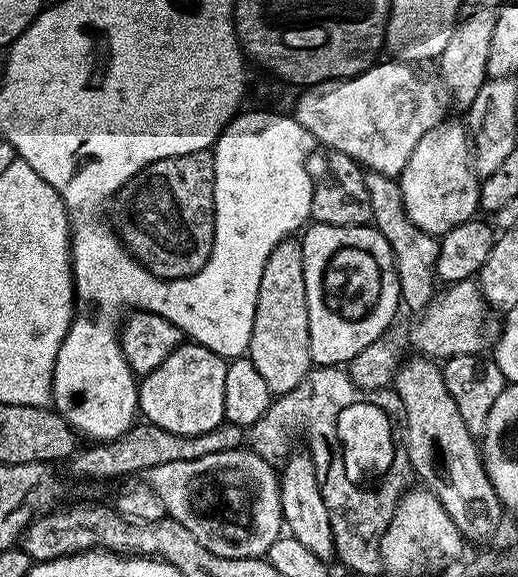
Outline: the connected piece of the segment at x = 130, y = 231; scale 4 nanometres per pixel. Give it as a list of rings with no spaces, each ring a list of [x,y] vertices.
[[[210,151],[206,152],[190,152],[189,154],[181,154],[180,156],[170,156],[169,158],[161,158],[157,162],[153,162],[149,167],[138,172],[134,180],[129,181],[124,188],[117,194],[119,200],[119,209],[115,212],[115,220],[113,219],[113,228],[120,240],[123,241],[124,248],[143,265],[148,268],[154,276],[158,276],[161,280],[186,280],[193,274],[197,274],[209,262],[214,242],[214,158]]]

